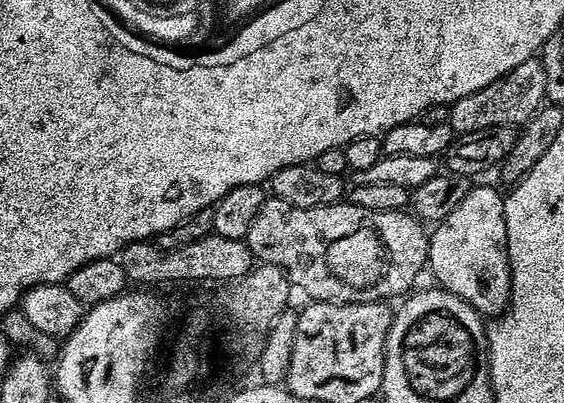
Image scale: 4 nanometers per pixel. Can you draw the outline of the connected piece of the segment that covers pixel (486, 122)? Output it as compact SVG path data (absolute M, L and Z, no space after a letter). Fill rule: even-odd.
M532 57L518 64L512 72L469 96L451 103L450 126L459 134L471 134L494 126L522 126L534 117L546 98L547 76L541 59Z

